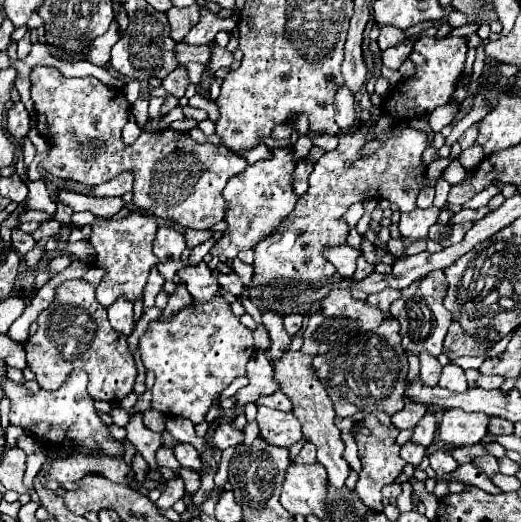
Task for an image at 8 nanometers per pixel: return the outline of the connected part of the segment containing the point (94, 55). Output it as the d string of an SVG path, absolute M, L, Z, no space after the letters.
M112 23L110 29L102 37L96 37L96 41L92 41L92 47L84 53L86 59L94 65L106 65L110 61L110 49L118 39L120 39L118 37L118 23Z

